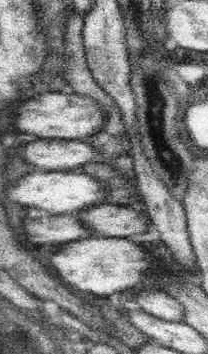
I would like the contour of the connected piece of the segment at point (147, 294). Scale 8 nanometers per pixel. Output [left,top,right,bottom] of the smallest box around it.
[135,291,184,322]

